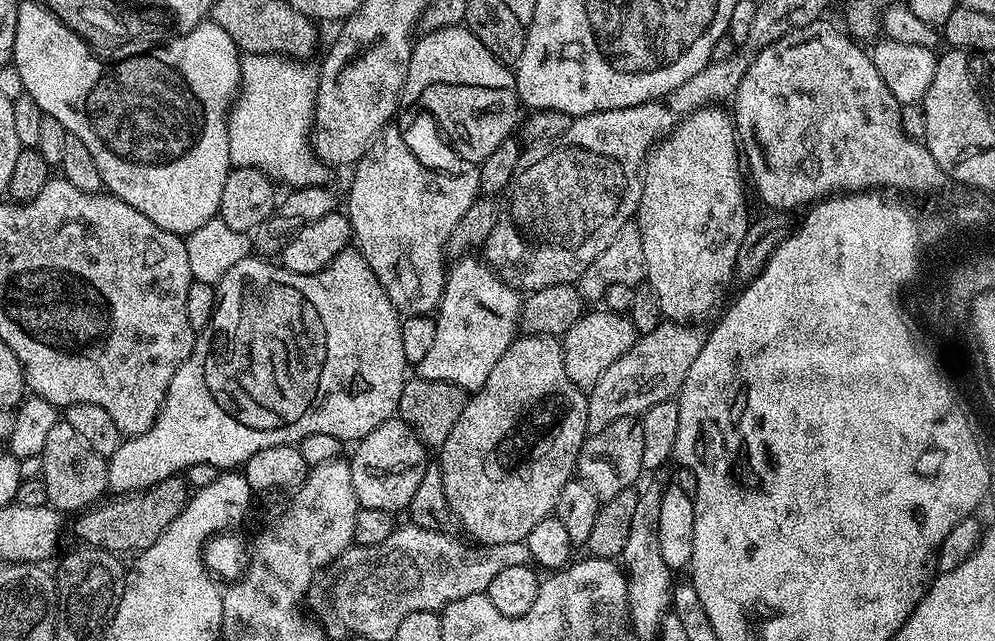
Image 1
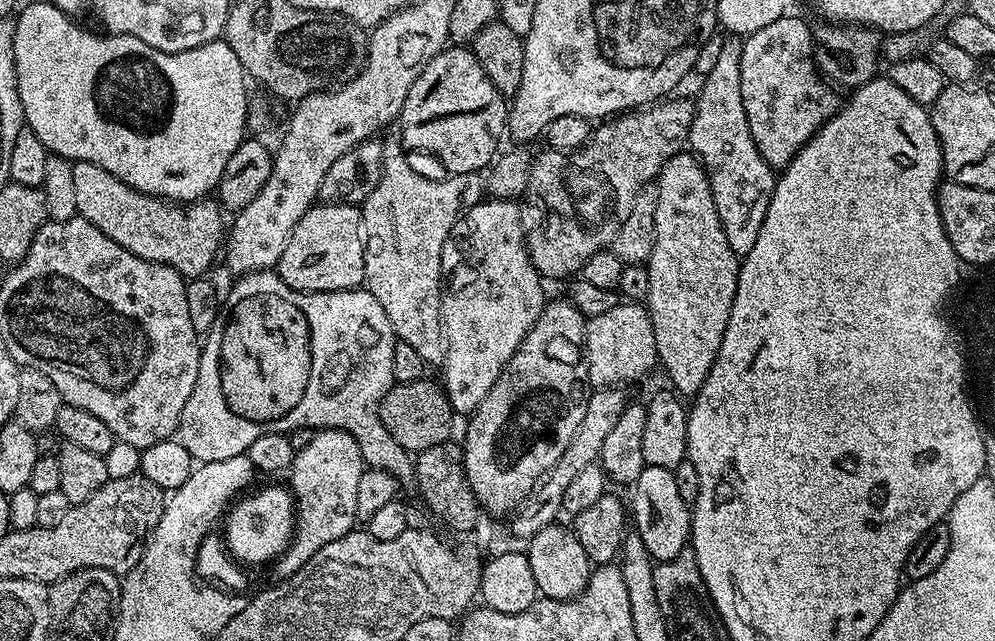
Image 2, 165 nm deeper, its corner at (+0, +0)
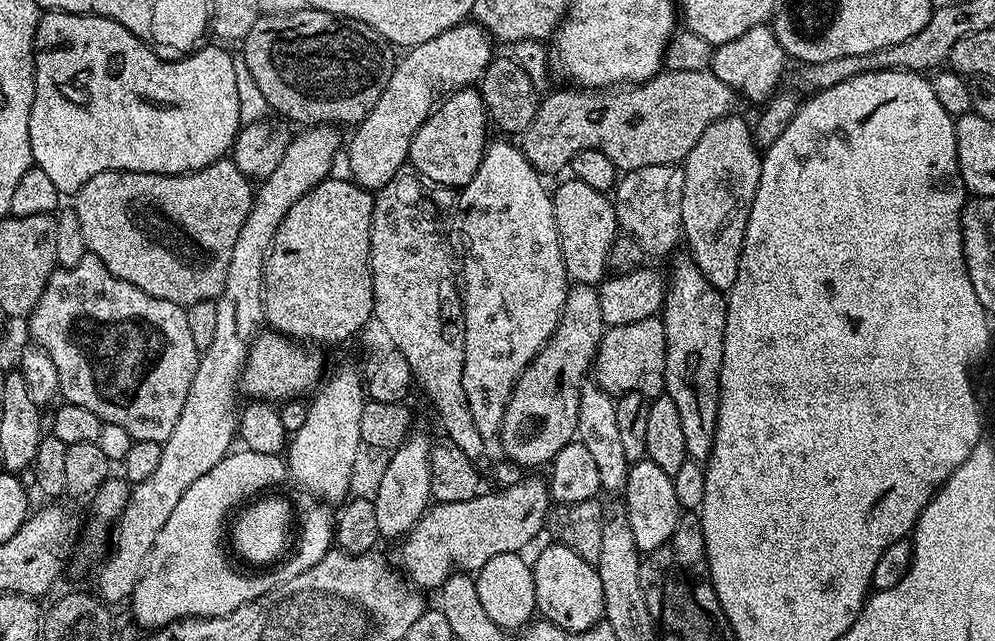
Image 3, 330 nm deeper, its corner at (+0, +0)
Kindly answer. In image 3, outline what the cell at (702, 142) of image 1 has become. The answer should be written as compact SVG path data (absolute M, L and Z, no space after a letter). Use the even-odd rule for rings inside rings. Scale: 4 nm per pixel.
M690 258L678 261L672 268L672 276L670 272L667 277L662 309L666 334L664 392L678 406L688 455L699 462L707 461L714 446L727 317L725 293L715 288Z

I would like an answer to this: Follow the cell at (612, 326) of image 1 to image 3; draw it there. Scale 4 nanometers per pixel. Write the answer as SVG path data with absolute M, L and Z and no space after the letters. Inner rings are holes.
M651 316L642 322L630 322L626 326L611 326L600 339L594 357L594 380L603 392L619 398L627 392L637 392L655 398L664 392L664 371L666 370L666 334L663 319Z

